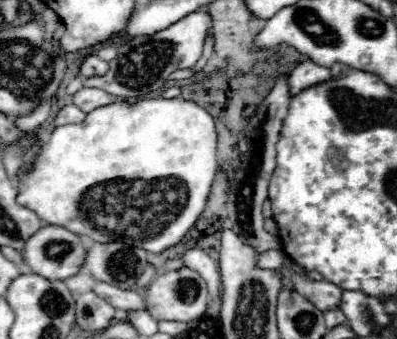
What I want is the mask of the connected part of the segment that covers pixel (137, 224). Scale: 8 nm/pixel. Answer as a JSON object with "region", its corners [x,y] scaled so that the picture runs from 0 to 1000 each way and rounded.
{"region":[[[380,286],[380,292],[355,292],[345,304],[320,304],[320,298],[295,298],[264,316],[249,316],[239,327],[229,327],[204,363],[174,363],[174,369],[154,369],[139,375],[128,404],[118,416],[108,416],[103,445],[83,481],[83,493],[73,504],[48,504],[43,528],[48,528],[48,575],[43,593],[73,617],[83,617],[113,658],[123,664],[149,664],[164,670],[184,687],[209,687],[219,699],[229,699],[234,711],[249,717],[270,717],[270,711],[310,711],[330,729],[355,729],[375,746],[406,746],[436,723],[446,723],[466,687],[491,664],[496,640],[506,634],[506,622],[516,617],[521,599],[521,575],[531,563],[531,540],[537,522],[547,510],[547,392],[542,392],[542,363],[537,345],[501,316],[491,298],[471,298],[471,292],[411,292],[411,286]]]}

